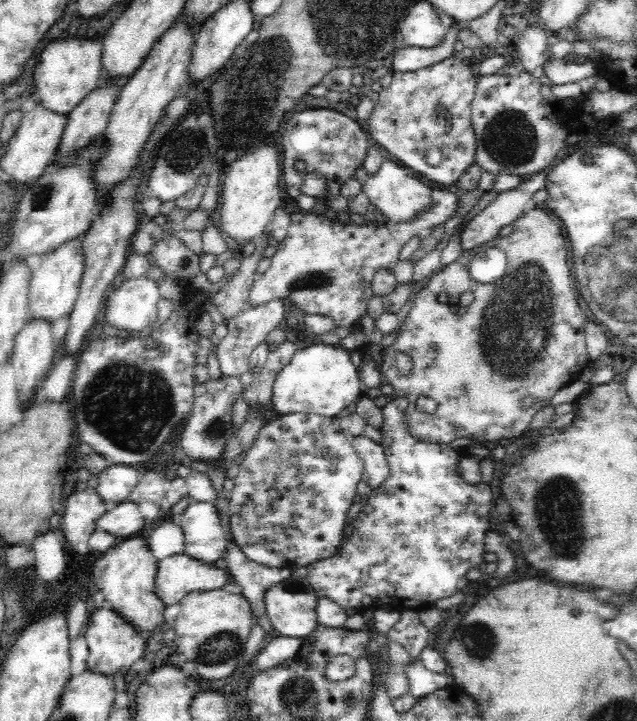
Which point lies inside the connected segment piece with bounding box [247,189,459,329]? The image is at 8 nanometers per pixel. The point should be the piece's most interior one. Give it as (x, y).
(323, 267)

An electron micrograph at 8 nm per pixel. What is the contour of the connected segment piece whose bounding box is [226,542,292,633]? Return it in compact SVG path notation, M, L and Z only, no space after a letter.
M235 542L230 552L226 554L226 558L230 579L242 586L243 596L249 602L251 612L254 613L266 633L274 632L264 610L264 592L274 584L290 578L292 570L268 568L251 562L246 559Z

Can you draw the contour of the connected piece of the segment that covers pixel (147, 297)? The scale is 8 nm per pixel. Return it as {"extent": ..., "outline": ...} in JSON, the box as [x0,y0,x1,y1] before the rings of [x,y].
{"extent":[106,277,162,333],"outline":[[[140,277],[123,281],[107,298],[106,322],[131,333],[157,325],[157,306],[162,301],[156,281]]]}

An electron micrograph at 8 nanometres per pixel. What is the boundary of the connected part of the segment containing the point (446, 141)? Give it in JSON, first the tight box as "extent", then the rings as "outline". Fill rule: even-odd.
{"extent":[368,55,477,186],"outline":[[[451,55],[427,68],[415,72],[390,71],[392,83],[389,88],[379,93],[368,120],[368,136],[375,144],[380,144],[394,158],[396,163],[409,170],[415,176],[428,178],[432,182],[452,186],[470,166],[476,164],[477,140],[471,119],[471,104],[475,96],[477,75],[475,64],[460,55]],[[430,150],[439,150],[440,162],[430,164],[425,160]]]}

